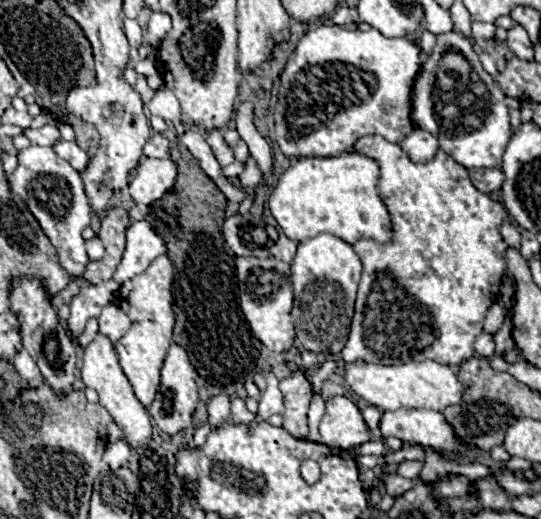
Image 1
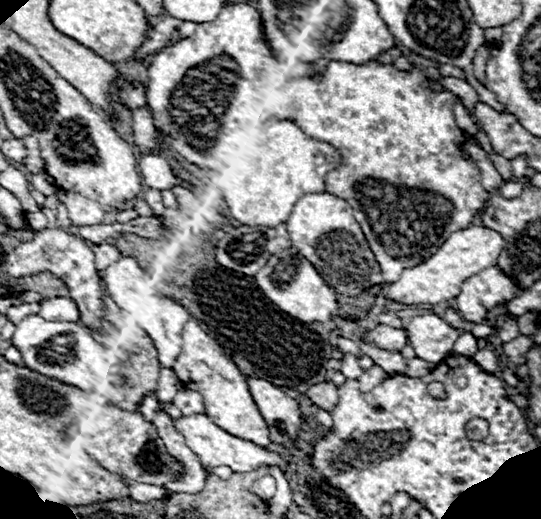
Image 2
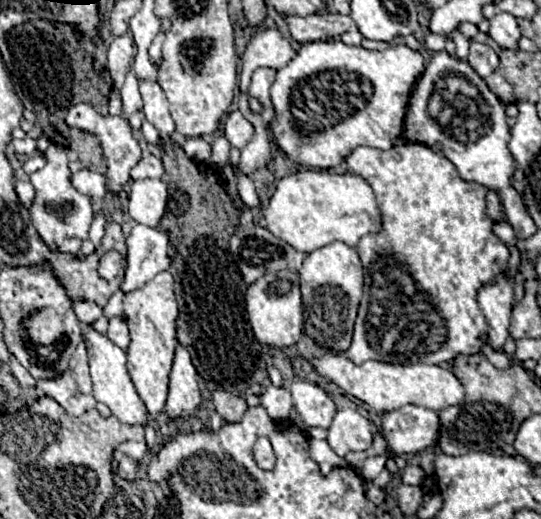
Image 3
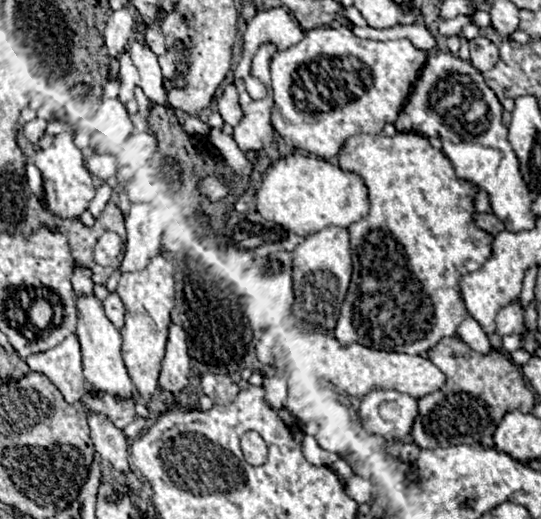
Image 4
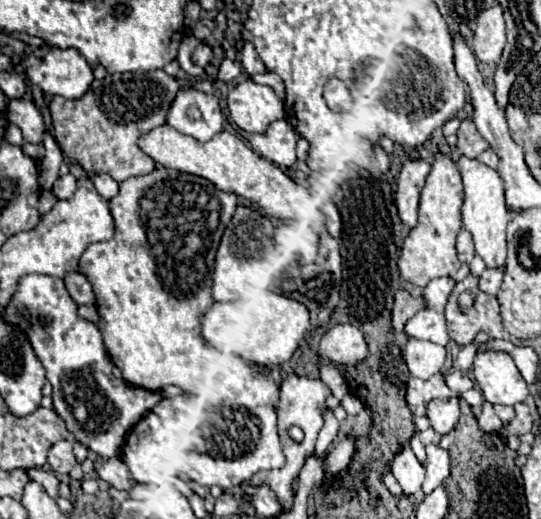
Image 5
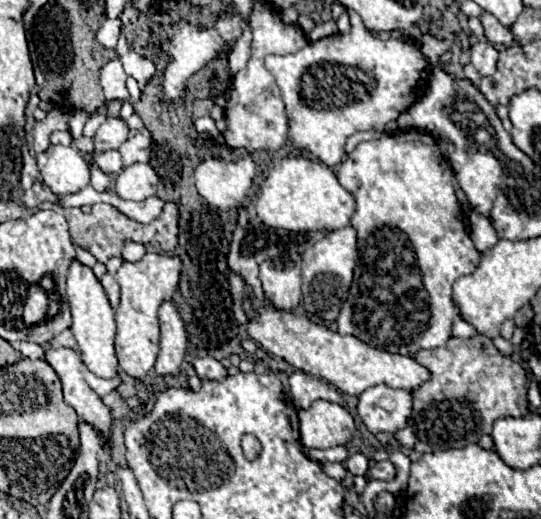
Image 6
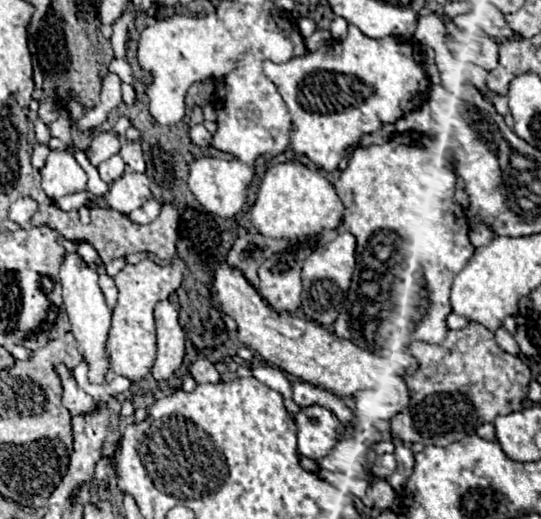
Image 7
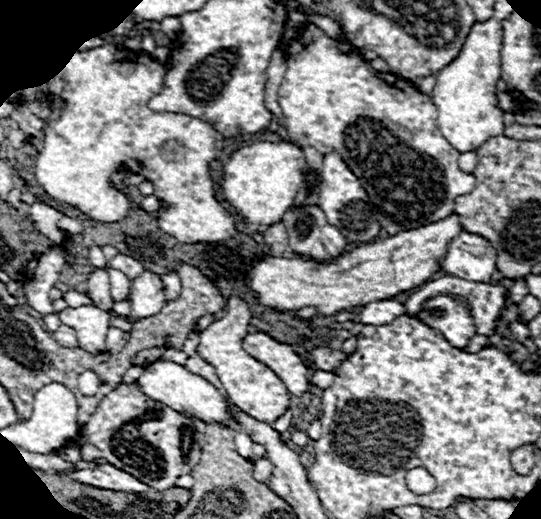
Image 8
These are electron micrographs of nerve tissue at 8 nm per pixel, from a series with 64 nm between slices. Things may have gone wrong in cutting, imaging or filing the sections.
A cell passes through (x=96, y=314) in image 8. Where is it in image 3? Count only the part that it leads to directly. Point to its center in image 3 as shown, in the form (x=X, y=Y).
(x=63, y=216)

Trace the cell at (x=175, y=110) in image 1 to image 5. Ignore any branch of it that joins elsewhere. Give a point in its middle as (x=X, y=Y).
(x=410, y=475)

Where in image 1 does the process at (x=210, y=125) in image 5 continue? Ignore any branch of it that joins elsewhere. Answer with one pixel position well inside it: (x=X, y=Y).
(x=416, y=426)

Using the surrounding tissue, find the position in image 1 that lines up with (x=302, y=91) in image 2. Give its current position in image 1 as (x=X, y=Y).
(x=399, y=154)

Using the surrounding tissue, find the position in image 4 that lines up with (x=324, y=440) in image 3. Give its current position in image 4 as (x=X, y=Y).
(x=316, y=433)

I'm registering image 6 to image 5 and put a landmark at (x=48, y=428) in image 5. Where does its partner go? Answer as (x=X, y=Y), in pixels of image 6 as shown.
(x=502, y=85)

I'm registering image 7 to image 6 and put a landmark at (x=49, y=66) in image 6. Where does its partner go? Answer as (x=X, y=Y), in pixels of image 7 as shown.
(x=46, y=73)

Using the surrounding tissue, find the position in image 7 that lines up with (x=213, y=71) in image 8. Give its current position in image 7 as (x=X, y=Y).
(x=334, y=90)

